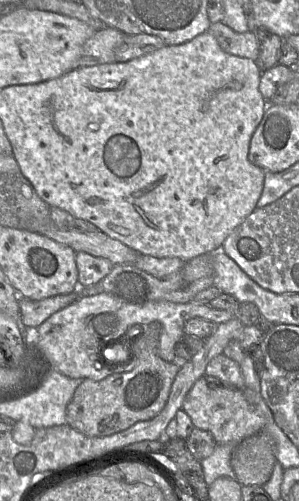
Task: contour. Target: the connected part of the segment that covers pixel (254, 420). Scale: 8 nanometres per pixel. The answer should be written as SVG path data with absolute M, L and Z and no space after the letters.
M215 377L199 378L187 393L182 409L188 414L195 428L210 432L217 444L240 443L262 431L265 426L264 417L255 412L242 390L223 386Z

